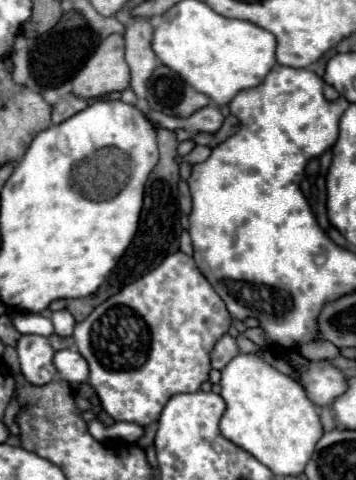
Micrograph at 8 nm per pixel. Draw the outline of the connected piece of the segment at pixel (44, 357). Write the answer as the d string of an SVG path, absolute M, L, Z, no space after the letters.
M21 336L17 342L17 354L21 372L29 384L45 386L57 378L57 368L53 366L55 350L45 336Z

